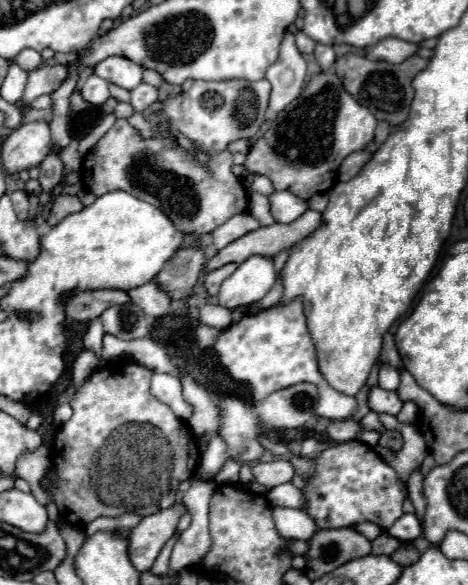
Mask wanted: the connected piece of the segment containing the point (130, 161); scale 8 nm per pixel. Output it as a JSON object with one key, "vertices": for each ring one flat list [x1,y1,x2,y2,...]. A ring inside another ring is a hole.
{"vertices":[[116,119,112,129,84,157,80,175,84,187,94,195,100,197,116,189,126,191,138,199,144,199,146,203,152,203,154,207,160,207,160,211,164,211,164,215,168,215,172,223,176,223,178,231,182,231,184,235,196,235,196,239,214,231,230,217,248,211,248,191,244,187,244,181,232,173,232,153,218,153,208,161,208,167,204,167,202,163,194,161,182,147,172,145,172,141,166,137,144,139,126,119]]}

